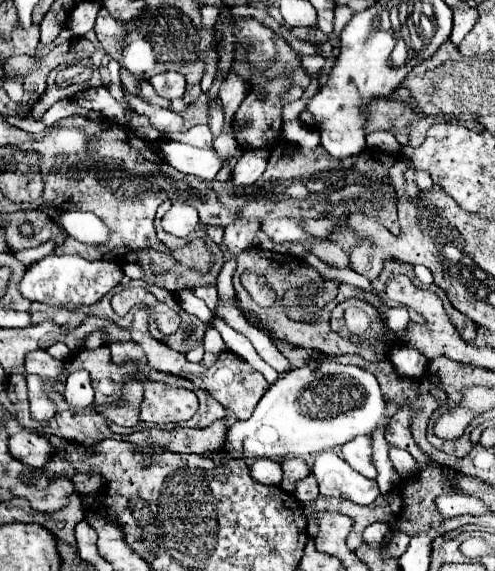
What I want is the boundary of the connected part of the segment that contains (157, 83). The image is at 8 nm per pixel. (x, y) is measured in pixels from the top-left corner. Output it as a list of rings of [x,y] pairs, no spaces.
[[[167,71],[161,75],[155,75],[149,79],[149,83],[155,87],[157,95],[165,97],[165,99],[177,99],[183,97],[187,81],[179,71]]]

